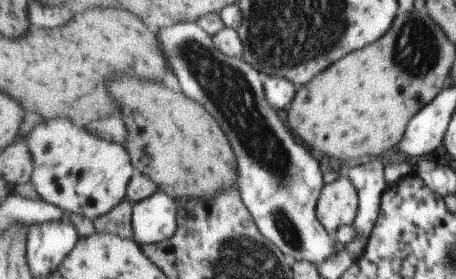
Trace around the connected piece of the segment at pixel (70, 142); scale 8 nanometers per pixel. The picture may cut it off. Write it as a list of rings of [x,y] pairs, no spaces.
[[[65,117],[43,121],[23,139],[27,141],[34,155],[36,170],[32,182],[37,191],[43,199],[62,207],[68,214],[77,213],[95,220],[113,211],[127,199],[130,183],[135,177],[135,163],[132,152],[125,145],[93,135],[87,126],[78,125],[74,120]]]

